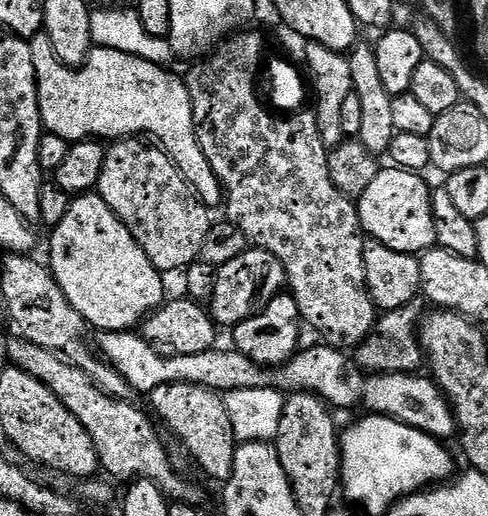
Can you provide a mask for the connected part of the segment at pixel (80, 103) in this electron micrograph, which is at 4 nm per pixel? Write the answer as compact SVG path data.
M44 33L33 36L31 40L31 57L35 57L37 74L37 96L44 130L50 135L64 139L77 135L81 140L116 141L130 137L152 137L171 158L173 164L183 173L186 181L197 190L197 195L208 203L210 208L217 209L223 203L223 188L217 179L197 140L197 126L193 120L193 101L184 78L172 75L160 63L143 61L134 55L119 53L115 49L94 46L93 52L79 68L64 67L57 60L55 49Z

